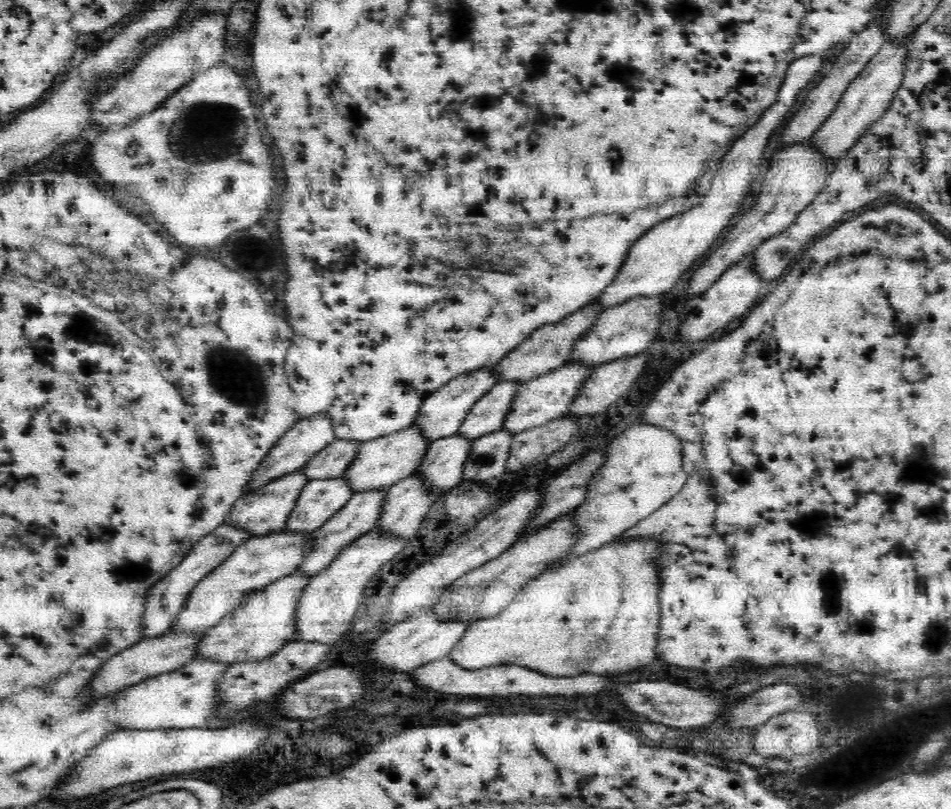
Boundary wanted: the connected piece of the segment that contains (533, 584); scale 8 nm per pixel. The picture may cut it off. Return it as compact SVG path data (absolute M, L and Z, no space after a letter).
M651 538L615 539L592 552L586 552L578 558L568 560L566 564L562 564L554 570L544 571L538 578L523 584L512 602L498 616L475 620L464 631L462 638L447 656L454 664L462 666L466 670L478 670L478 668L498 666L498 664L518 664L518 666L534 668L538 672L546 672L546 674L554 674L554 676L564 672L564 668L572 668L572 672L596 672L596 674L626 674L626 672L644 668L656 658L654 648L656 648L656 642L658 642L658 614L660 614L660 608L654 608L658 604L658 578L656 578L656 574L658 574L656 572L658 553L659 544Z

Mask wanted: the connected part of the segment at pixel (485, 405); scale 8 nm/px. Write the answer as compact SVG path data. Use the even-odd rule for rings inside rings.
M524 382L496 383L474 404L457 433L468 440L476 440L502 429L506 413L510 411L514 396L522 383Z

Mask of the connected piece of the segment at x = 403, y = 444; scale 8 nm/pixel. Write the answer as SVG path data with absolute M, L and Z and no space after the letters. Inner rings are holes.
M410 424L408 428L362 443L353 463L343 474L344 481L348 482L354 493L364 490L384 490L390 485L397 484L400 480L410 477L419 468L423 456L427 451L427 442L421 430Z

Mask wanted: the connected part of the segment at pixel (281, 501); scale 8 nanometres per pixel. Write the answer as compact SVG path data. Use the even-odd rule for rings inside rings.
M304 468L286 474L287 476L274 480L272 483L258 488L250 493L246 492L240 497L232 507L230 513L226 517L225 524L229 524L234 528L249 532L252 537L264 536L264 534L272 534L285 530L286 521L302 492L302 489L309 482L303 473Z

